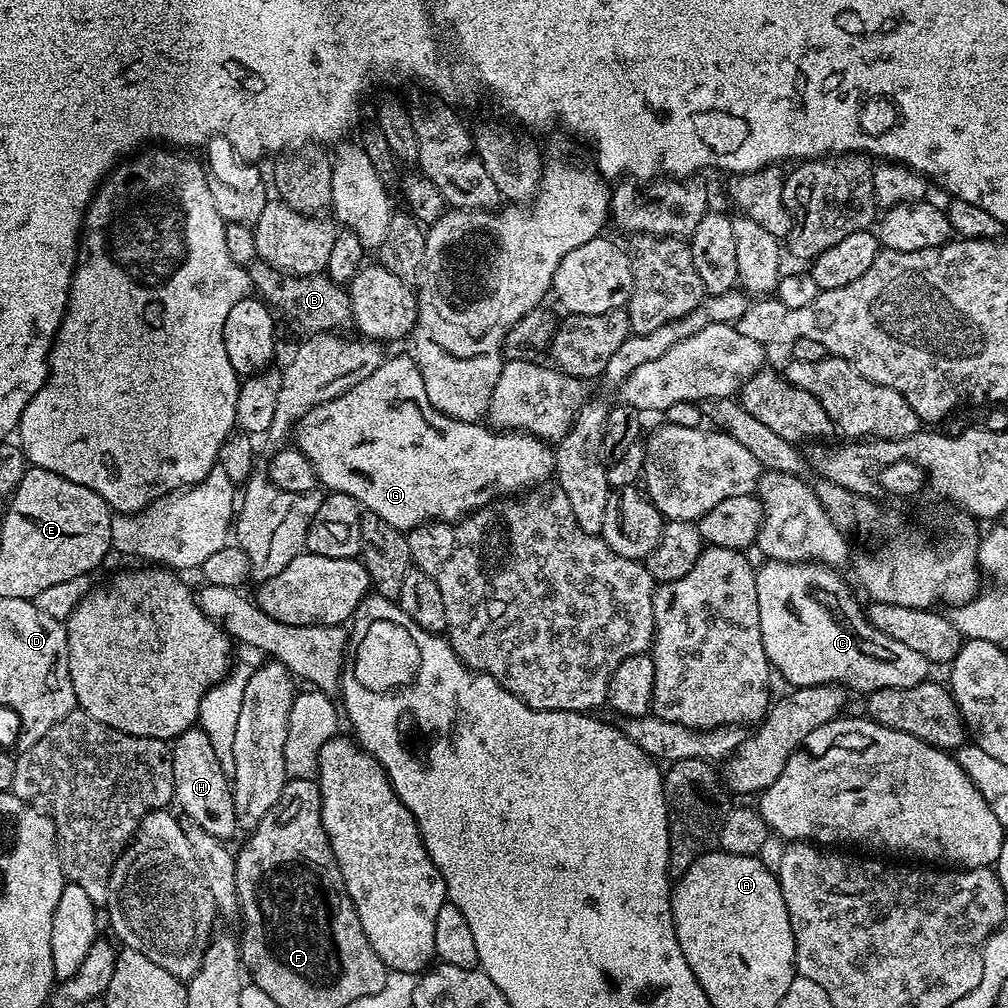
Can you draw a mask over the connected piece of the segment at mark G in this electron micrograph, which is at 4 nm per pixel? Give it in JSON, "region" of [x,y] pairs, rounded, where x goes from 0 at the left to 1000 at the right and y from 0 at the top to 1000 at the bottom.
{"region":[[[386,352],[367,375],[335,395],[312,403],[297,417],[292,440],[308,454],[314,477],[320,483],[322,480],[322,485],[351,493],[364,507],[398,526],[426,518],[451,518],[501,490],[515,489],[515,484],[539,481],[552,462],[549,445],[531,433],[519,428],[479,425],[479,420],[451,417],[434,409],[427,395],[423,395],[417,365],[408,352]]]}

